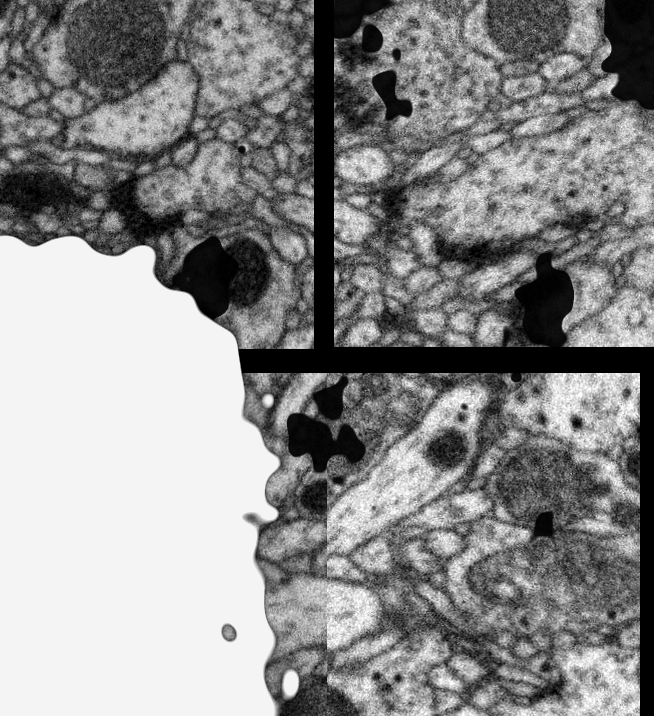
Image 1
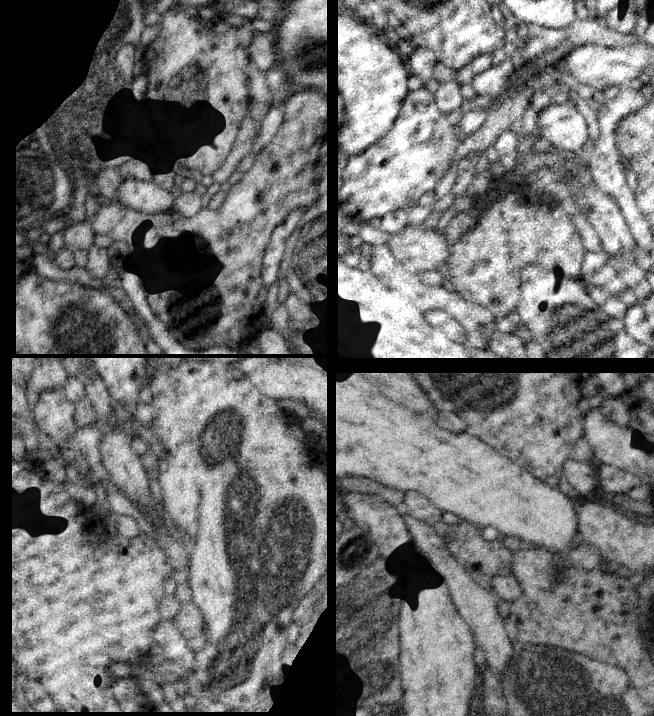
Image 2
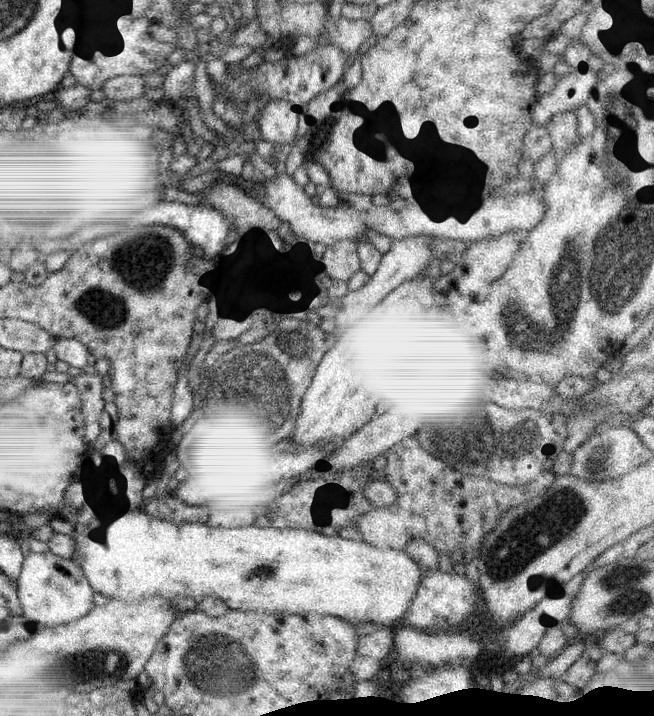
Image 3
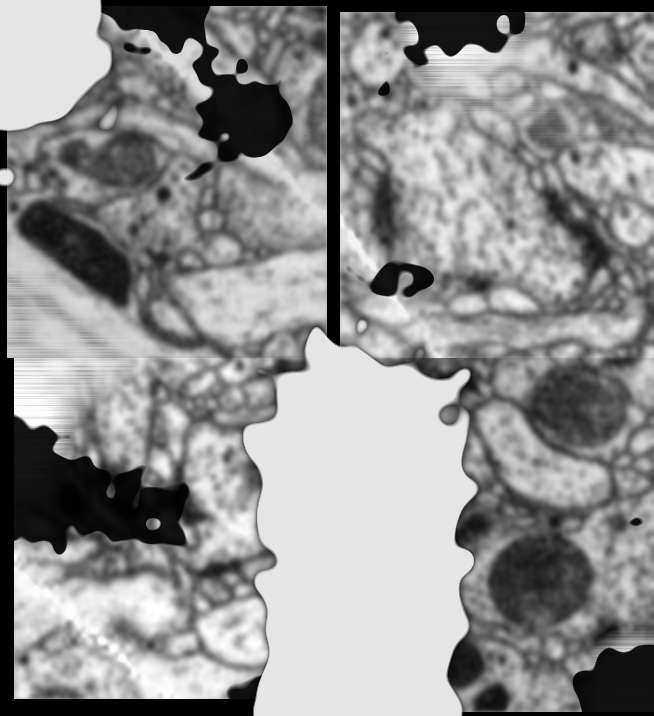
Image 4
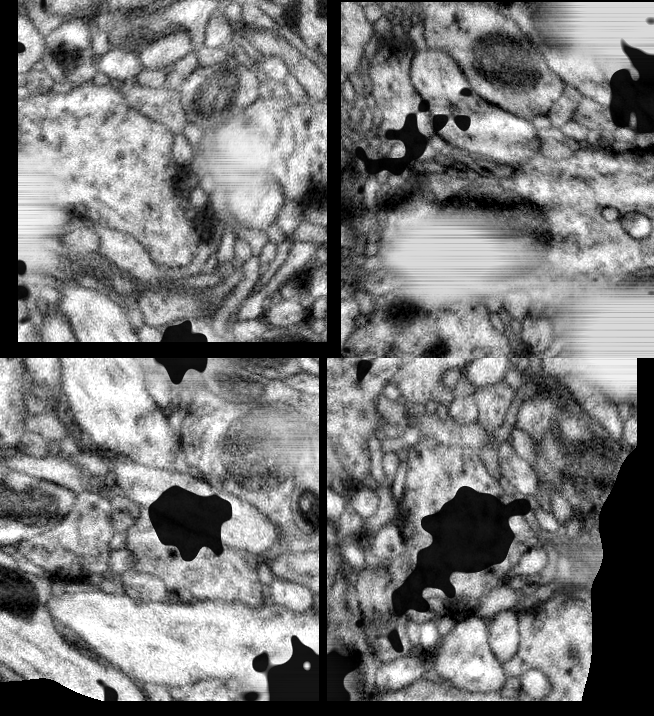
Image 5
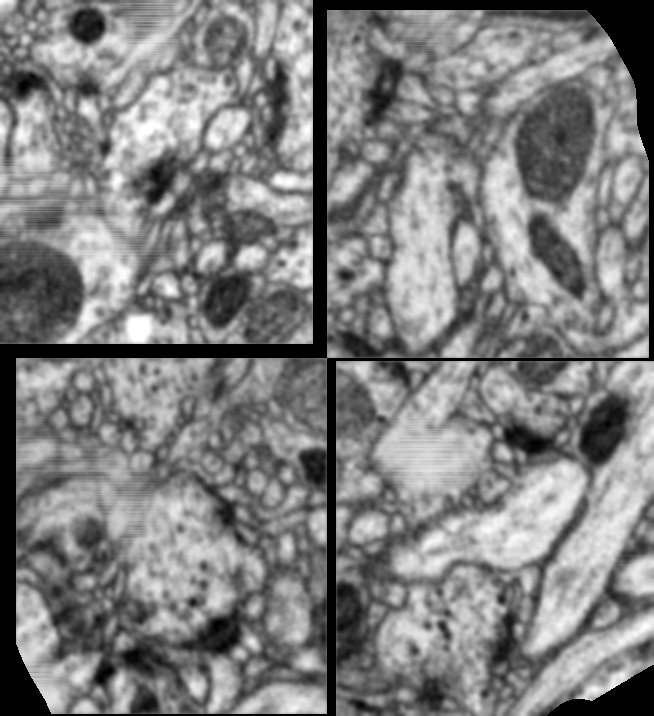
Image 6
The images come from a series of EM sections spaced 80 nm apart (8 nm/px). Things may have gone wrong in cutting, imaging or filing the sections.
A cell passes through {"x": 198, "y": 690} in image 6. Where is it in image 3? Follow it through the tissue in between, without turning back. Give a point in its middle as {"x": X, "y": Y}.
{"x": 5, "y": 551}

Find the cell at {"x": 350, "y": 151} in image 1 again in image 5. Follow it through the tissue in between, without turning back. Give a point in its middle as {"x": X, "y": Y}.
{"x": 258, "y": 202}

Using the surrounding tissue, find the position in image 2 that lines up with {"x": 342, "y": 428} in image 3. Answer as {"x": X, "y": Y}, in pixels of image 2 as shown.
{"x": 449, "y": 623}

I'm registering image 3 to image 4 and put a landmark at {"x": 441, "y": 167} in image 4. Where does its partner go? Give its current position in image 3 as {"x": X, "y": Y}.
{"x": 440, "y": 52}

